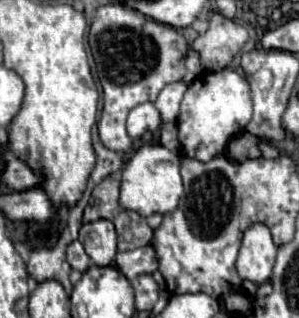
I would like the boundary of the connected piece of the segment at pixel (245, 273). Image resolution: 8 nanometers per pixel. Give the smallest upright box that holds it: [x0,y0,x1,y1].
[236,223,276,285]

